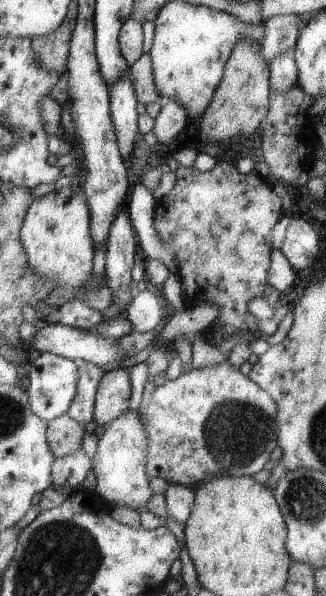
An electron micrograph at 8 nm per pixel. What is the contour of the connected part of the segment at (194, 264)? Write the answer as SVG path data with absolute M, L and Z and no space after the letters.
M224 161L204 173L195 167L182 166L176 172L178 180L172 192L156 201L155 227L166 246L177 256L182 295L192 306L204 303L218 305L221 311L213 329L222 329L226 339L242 332L253 333L255 339L262 336L259 318L250 313L248 304L252 298L263 298L266 294L271 254L276 249L273 246L273 230L283 216L282 197L272 190L272 186L268 186L266 178L258 176L253 170L240 174L236 165Z

